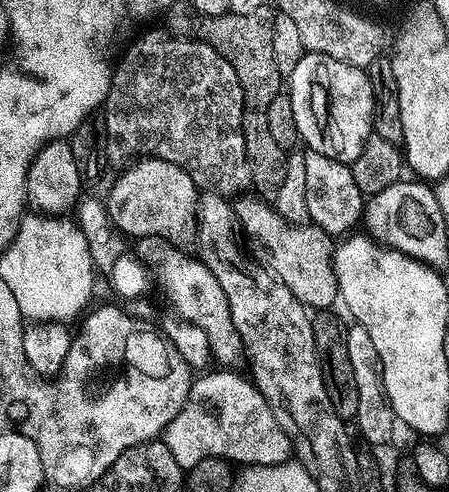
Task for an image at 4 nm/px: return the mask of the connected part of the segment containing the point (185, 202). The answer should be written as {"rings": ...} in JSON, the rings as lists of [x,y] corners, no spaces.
{"rings":[[[147,156],[127,163],[115,176],[118,177],[110,193],[104,196],[104,203],[111,223],[122,236],[159,236],[179,246],[193,241],[200,189],[185,170],[172,162]]]}

